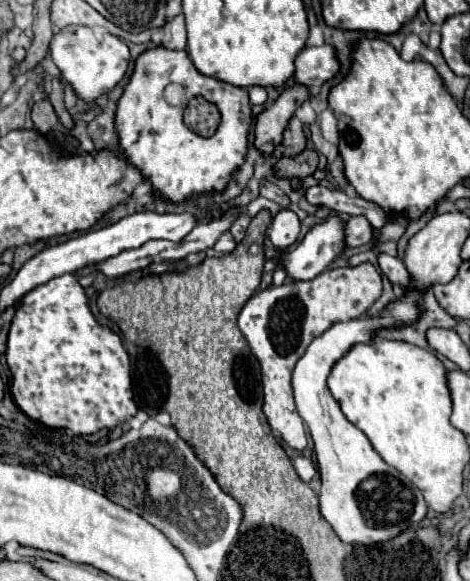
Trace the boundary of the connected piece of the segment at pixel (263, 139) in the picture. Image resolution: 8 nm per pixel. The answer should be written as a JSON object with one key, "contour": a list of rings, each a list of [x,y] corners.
{"contour":[[[293,85],[285,89],[277,101],[273,101],[269,107],[265,107],[257,115],[257,125],[255,125],[255,147],[269,157],[275,149],[275,141],[281,143],[283,131],[287,127],[287,121],[295,113],[297,105],[301,105],[309,97],[307,87],[303,85]]]}

